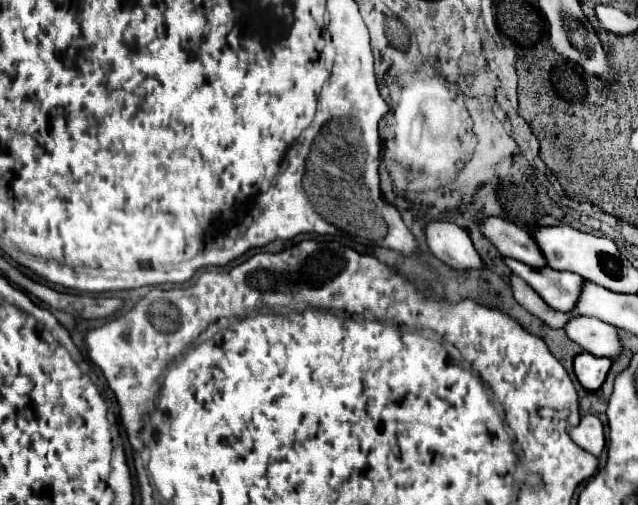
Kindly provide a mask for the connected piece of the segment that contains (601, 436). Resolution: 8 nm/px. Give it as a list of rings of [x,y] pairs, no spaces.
[[[591,414],[583,416],[581,424],[573,430],[573,440],[587,452],[599,456],[605,448],[605,432],[603,432],[601,420]]]

